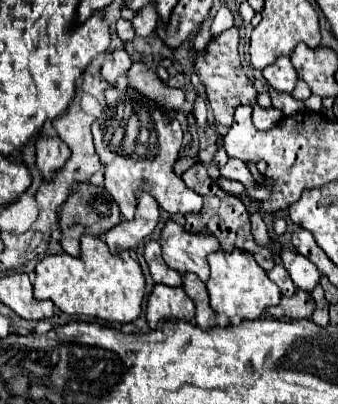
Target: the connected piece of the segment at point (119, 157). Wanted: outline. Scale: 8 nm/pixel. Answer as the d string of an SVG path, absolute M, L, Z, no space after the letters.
M109 87L105 91L107 109L91 125L95 151L105 167L105 189L117 201L121 215L131 221L135 215L135 195L147 191L169 213L193 213L199 211L203 199L195 195L181 177L173 173L173 163L179 157L183 131L177 119L167 117L163 107L143 95L137 95L133 87Z

